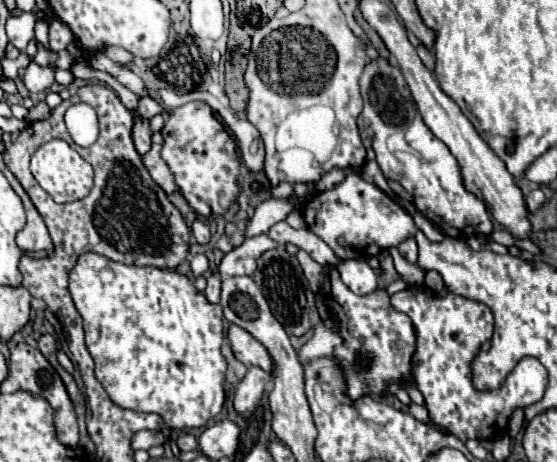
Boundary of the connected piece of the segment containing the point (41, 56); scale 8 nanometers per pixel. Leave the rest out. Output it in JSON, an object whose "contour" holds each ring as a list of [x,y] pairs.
{"contour":[[[37,42],[35,62],[37,62],[37,64],[41,64],[41,66],[47,66],[47,64],[51,64],[51,62],[55,62],[55,60],[57,60],[57,52],[47,50],[43,44],[39,44],[39,42]]]}

